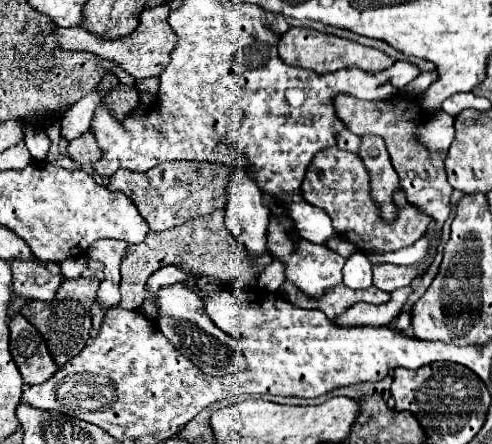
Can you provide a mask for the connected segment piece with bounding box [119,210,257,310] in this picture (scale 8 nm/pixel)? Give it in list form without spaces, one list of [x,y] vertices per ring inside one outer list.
[[[215,210],[205,218],[189,220],[177,228],[163,230],[163,232],[147,232],[145,240],[141,244],[127,246],[127,252],[121,260],[121,308],[137,310],[143,304],[143,286],[145,280],[159,268],[167,264],[181,264],[181,268],[187,274],[201,274],[201,276],[213,276],[219,278],[223,284],[229,284],[235,278],[241,280],[255,280],[257,276],[249,270],[249,260],[245,252],[237,246],[237,242],[231,238],[225,226],[225,210]]]

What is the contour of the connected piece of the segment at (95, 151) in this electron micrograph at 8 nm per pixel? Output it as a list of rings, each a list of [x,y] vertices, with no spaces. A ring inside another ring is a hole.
[[[85,132],[77,140],[71,140],[69,154],[77,164],[95,164],[101,158],[101,150],[97,148],[97,142],[91,132]]]

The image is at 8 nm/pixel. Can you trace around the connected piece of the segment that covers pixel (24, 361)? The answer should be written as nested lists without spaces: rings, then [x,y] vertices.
[[[21,314],[9,322],[11,330],[11,356],[25,380],[25,384],[39,384],[57,372],[57,364],[49,354],[45,340]]]

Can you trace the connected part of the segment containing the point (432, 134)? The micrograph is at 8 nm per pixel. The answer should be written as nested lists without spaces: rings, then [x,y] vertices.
[[[435,112],[423,122],[423,128],[417,132],[419,144],[423,144],[429,152],[447,152],[455,136],[453,116],[445,112]]]

